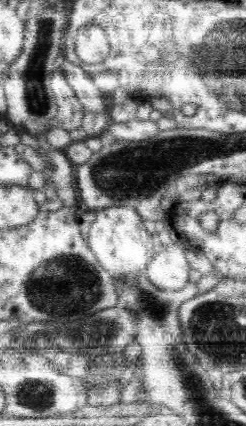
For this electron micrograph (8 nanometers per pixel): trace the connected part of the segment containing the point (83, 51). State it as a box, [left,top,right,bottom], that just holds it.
[75,24,110,64]

